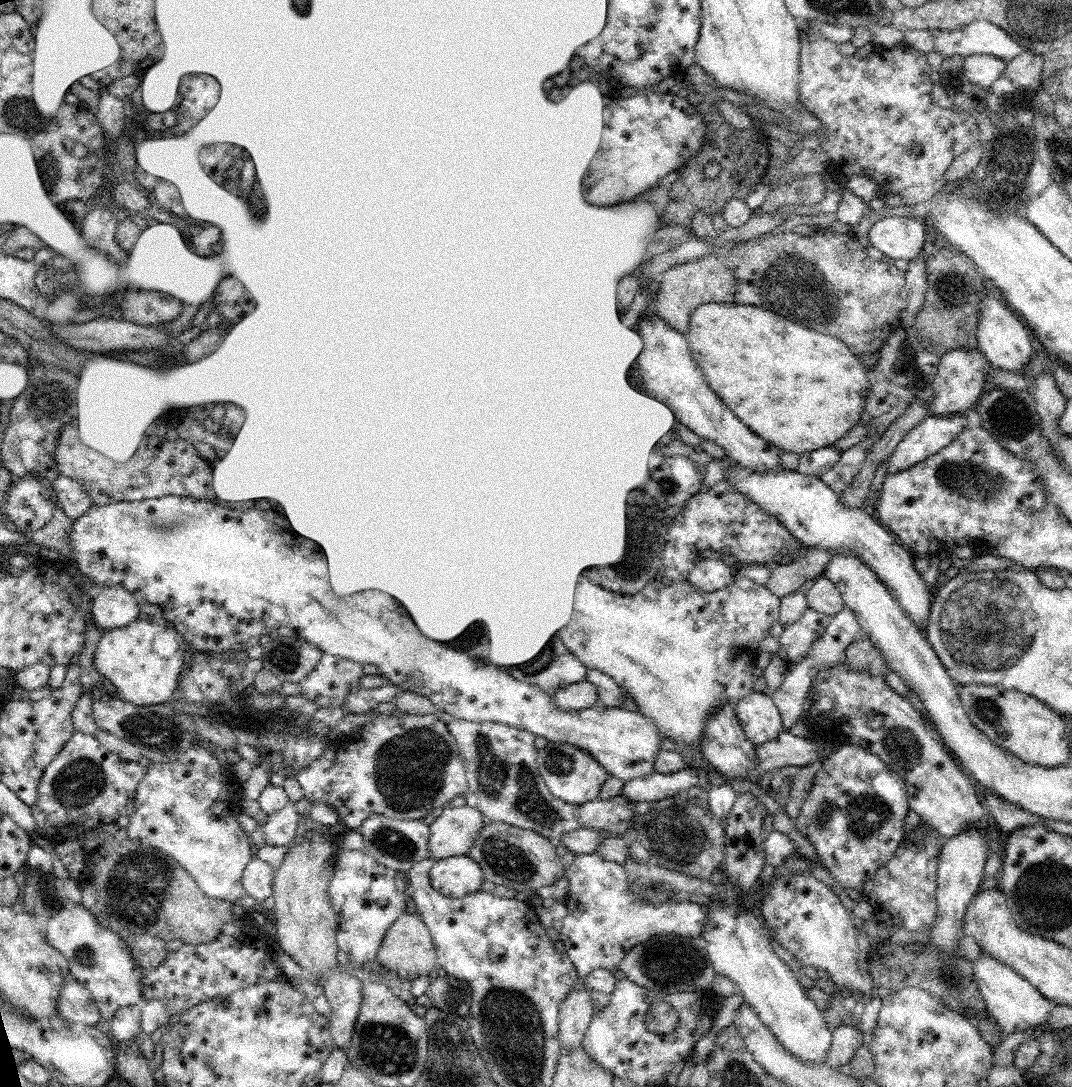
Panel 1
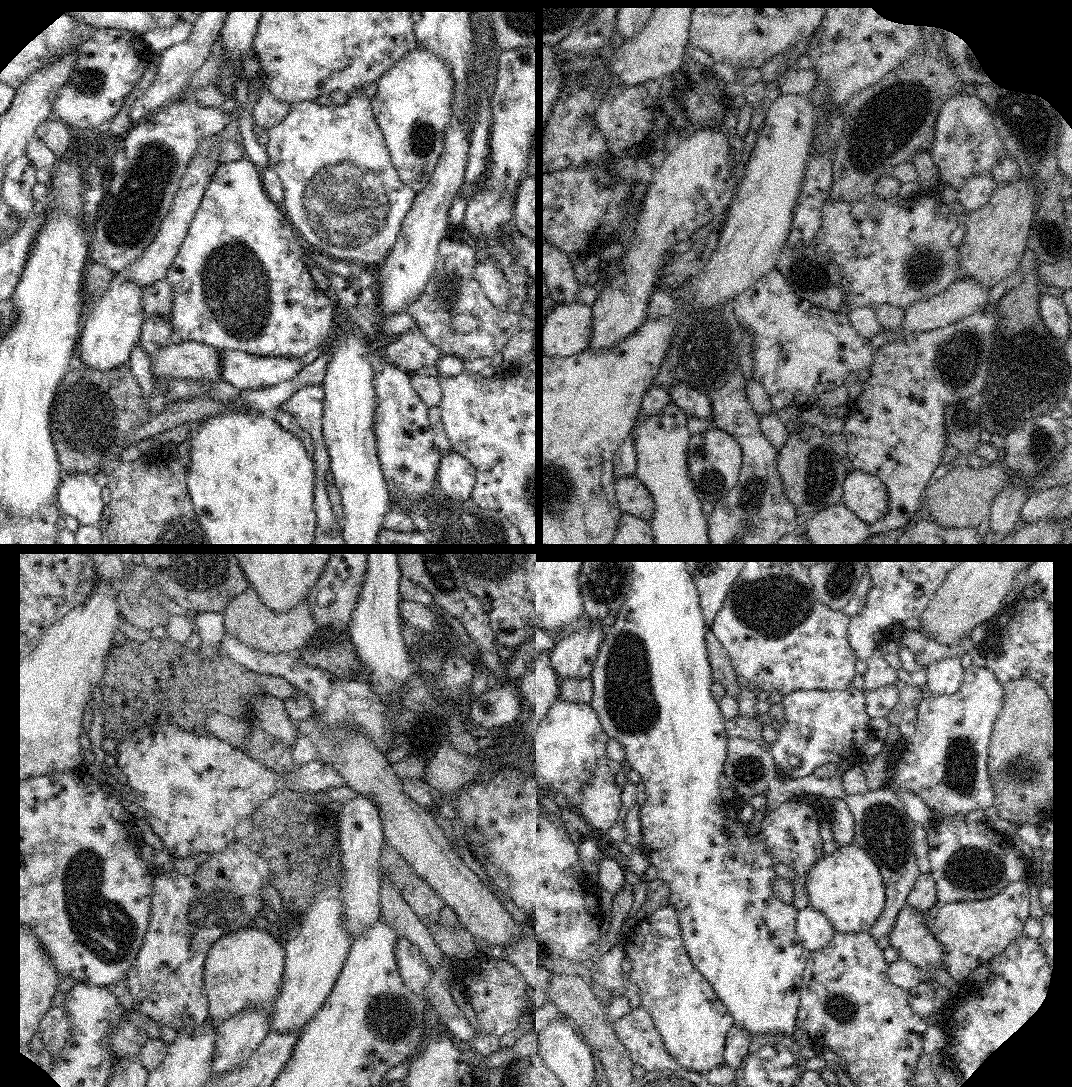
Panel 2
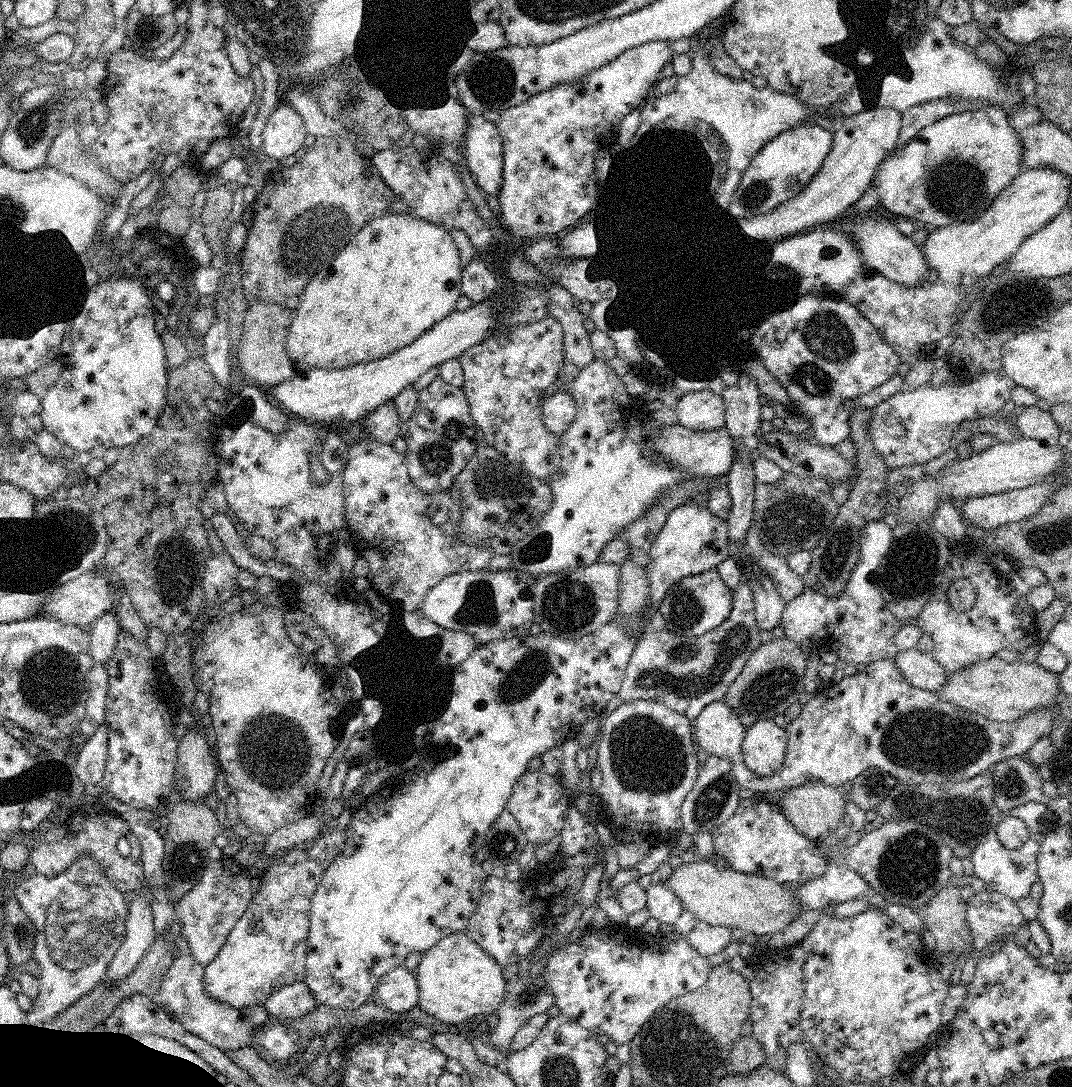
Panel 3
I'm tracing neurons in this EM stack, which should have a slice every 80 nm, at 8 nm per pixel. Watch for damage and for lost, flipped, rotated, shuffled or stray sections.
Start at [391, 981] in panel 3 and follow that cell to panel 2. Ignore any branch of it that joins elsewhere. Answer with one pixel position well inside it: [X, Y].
[815, 929]

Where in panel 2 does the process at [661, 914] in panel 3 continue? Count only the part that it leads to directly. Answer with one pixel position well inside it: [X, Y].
[880, 673]

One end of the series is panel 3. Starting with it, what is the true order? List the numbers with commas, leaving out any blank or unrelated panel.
3, 1, 2

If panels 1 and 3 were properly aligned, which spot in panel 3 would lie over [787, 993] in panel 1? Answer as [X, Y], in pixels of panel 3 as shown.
[972, 465]

